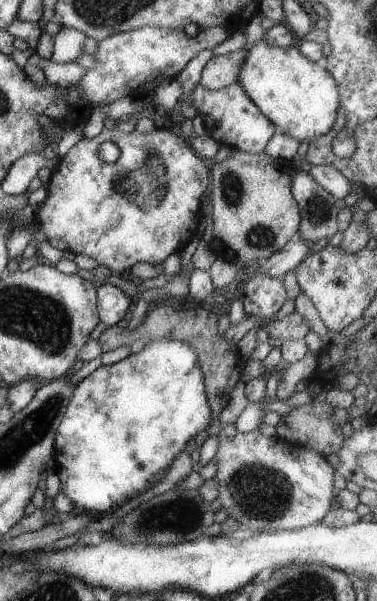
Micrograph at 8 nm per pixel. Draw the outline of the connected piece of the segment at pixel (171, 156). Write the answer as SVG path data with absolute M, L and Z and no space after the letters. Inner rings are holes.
M117 125L112 126L112 128L104 127L97 137L82 137L64 156L59 157L58 163L52 170L48 183L46 183L47 197L39 207L36 207L34 220L38 227L39 238L58 238L58 240L66 242L68 250L76 255L83 254L94 258L98 266L104 264L110 268L113 274L127 276L136 262L150 262L150 264L164 262L173 252L180 252L190 240L200 238L199 226L202 220L200 196L209 190L210 184L210 164L205 159L200 158L193 151L188 139L173 128L158 127L148 133L141 133L134 128L132 132L124 133L118 129ZM104 141L113 142L120 148L120 158L115 163L102 162L97 156L96 144L100 146Z

